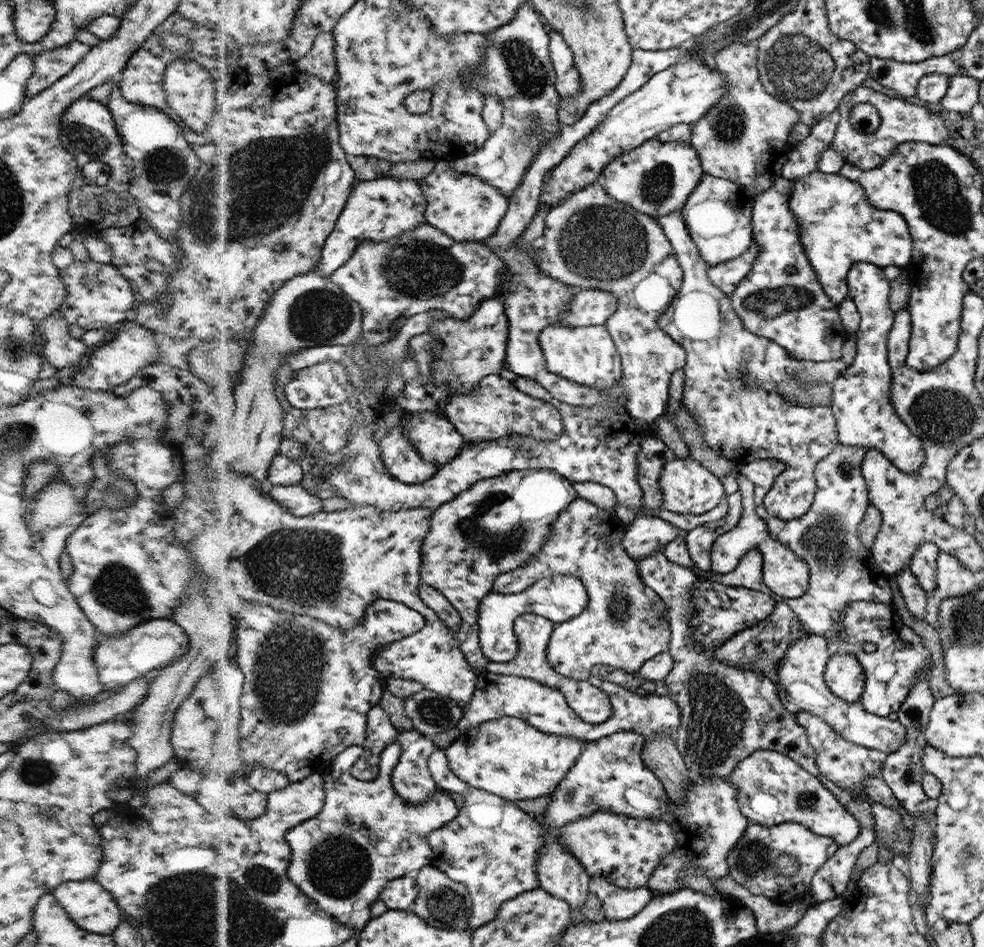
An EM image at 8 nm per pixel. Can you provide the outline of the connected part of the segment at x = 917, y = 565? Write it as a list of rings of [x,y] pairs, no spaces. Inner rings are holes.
[[[923,542],[913,553],[909,567],[918,585],[928,594],[937,588],[937,557],[941,550],[936,542]]]

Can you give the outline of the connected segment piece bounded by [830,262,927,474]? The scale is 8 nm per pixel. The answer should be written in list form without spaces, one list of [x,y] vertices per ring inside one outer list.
[[[857,262],[857,264],[853,265],[853,268],[849,270],[848,285],[850,290],[849,299],[852,299],[852,302],[857,304],[857,310],[861,314],[861,325],[858,331],[852,333],[856,340],[857,346],[857,353],[854,362],[850,364],[845,373],[843,373],[841,377],[837,379],[837,381],[831,383],[831,386],[833,387],[833,394],[832,406],[830,407],[833,410],[833,414],[836,416],[837,431],[840,432],[840,444],[844,444],[844,446],[852,446],[854,448],[864,448],[866,450],[874,449],[880,454],[881,457],[885,459],[885,462],[889,469],[897,472],[904,472],[905,474],[912,474],[914,472],[917,472],[917,470],[921,470],[921,468],[925,464],[927,456],[925,455],[924,443],[920,439],[914,437],[914,434],[911,434],[908,426],[906,426],[905,422],[902,422],[900,415],[897,414],[896,407],[891,405],[889,399],[892,381],[892,369],[890,369],[889,364],[888,338],[890,330],[892,329],[892,324],[894,323],[894,318],[896,317],[894,311],[892,311],[890,309],[890,306],[888,306],[889,295],[891,291],[891,282],[886,279],[886,277],[884,277],[883,266],[870,264],[868,262]]]

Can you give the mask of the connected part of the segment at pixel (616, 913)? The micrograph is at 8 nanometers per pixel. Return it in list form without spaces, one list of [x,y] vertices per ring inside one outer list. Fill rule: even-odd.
[[[592,876],[589,890],[602,901],[605,919],[608,921],[626,921],[633,918],[654,897],[646,886],[634,890],[623,889],[603,876]]]

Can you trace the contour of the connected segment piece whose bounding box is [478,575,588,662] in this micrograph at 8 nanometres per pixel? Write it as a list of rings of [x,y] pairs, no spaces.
[[[556,575],[534,583],[528,590],[518,594],[490,593],[481,601],[478,623],[480,625],[480,643],[490,662],[508,662],[517,656],[520,644],[514,631],[515,622],[522,614],[532,613],[550,620],[554,624],[563,623],[577,617],[588,604],[588,595],[582,581],[571,575]]]

